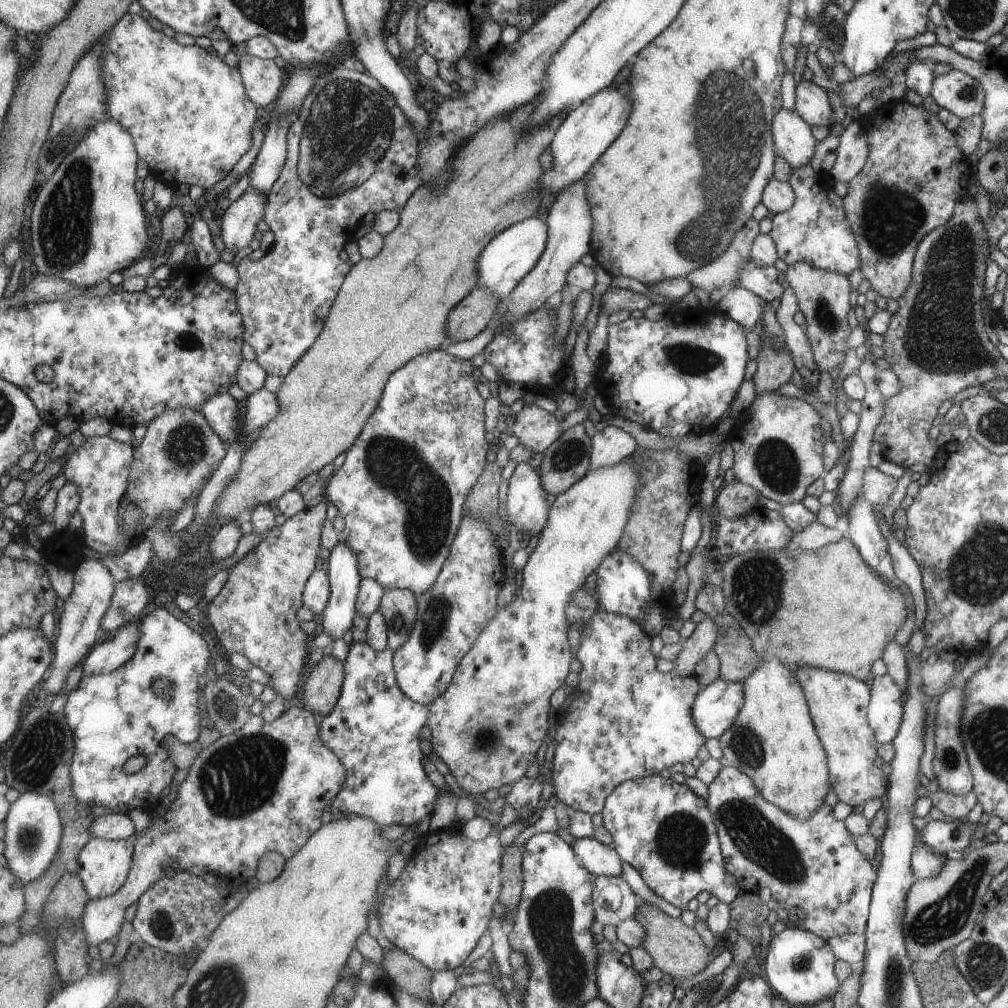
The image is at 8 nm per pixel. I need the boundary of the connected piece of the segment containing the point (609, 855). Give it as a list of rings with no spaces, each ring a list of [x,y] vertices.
[[[593,837],[573,838],[572,850],[584,867],[596,876],[621,876],[623,859],[611,845],[601,844]]]

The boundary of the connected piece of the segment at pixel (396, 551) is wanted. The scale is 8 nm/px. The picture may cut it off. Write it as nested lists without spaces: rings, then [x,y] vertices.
[[[440,349],[406,362],[389,378],[389,386],[381,394],[381,406],[365,422],[361,438],[344,452],[343,463],[329,476],[325,498],[343,518],[344,528],[338,539],[355,554],[361,579],[374,580],[387,590],[409,590],[418,597],[432,589],[444,568],[463,520],[465,496],[485,468],[483,400],[473,380],[469,380],[469,370],[468,360]]]

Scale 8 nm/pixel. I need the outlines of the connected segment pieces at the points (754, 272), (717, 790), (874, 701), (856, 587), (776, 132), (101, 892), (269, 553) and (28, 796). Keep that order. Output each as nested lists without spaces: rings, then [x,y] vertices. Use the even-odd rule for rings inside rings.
[[[745,262],[745,266],[741,266],[741,272],[737,274],[736,288],[748,290],[763,301],[770,303],[771,300],[775,298],[780,300],[783,296],[783,290],[785,290],[783,278],[783,274],[781,276],[781,273],[773,266],[757,268],[753,266],[753,263]]]
[[[731,765],[720,768],[719,772],[717,772],[717,776],[707,785],[707,790],[708,809],[713,815],[713,822],[716,825],[716,832],[719,835],[719,840],[721,842],[721,854],[725,857],[725,870],[735,878],[739,878],[739,880],[753,880],[753,882],[757,880],[757,882],[761,882],[761,889],[763,889],[763,886],[765,886],[764,888],[768,888],[770,890],[770,896],[773,901],[776,902],[776,912],[772,916],[773,918],[780,920],[787,928],[795,926],[801,930],[812,932],[825,940],[839,936],[840,934],[864,932],[865,925],[868,922],[868,906],[871,904],[872,888],[876,882],[876,874],[880,870],[880,858],[879,856],[876,856],[874,858],[866,859],[865,856],[859,852],[858,840],[845,828],[842,820],[833,818],[833,809],[831,806],[828,806],[825,803],[824,805],[821,805],[821,808],[817,810],[811,818],[799,822],[799,820],[793,818],[793,815],[787,814],[787,812],[781,810],[778,806],[773,806],[773,803],[766,800],[764,795],[760,793],[760,790],[757,790],[755,783],[744,773],[744,771],[737,770],[737,767]],[[795,906],[801,908],[803,920],[799,920],[799,922],[794,925],[793,922],[789,920],[787,911],[790,908],[795,908]]]
[[[887,674],[874,676],[869,681],[872,698],[868,706],[868,722],[877,742],[890,743],[901,724],[904,694]]]
[[[846,535],[841,540],[837,540],[835,544],[825,544],[825,546],[821,546],[821,548],[816,548],[815,550],[800,549],[799,547],[797,550],[791,550],[789,546],[786,546],[781,550],[774,551],[749,551],[742,555],[735,555],[732,558],[728,558],[720,571],[723,580],[721,580],[719,586],[723,591],[725,610],[741,626],[745,636],[749,638],[752,649],[758,656],[760,662],[777,658],[781,664],[788,666],[788,669],[793,674],[801,666],[811,666],[811,668],[822,668],[823,670],[852,675],[853,678],[865,681],[867,680],[867,674],[869,674],[869,668],[872,668],[873,662],[881,659],[885,645],[894,640],[893,636],[895,632],[897,632],[905,622],[905,618],[907,618],[905,596],[899,592],[898,583],[891,586],[891,584],[885,582],[885,579],[881,578],[880,574],[871,570],[868,563],[864,561],[864,558],[861,558],[860,551],[857,550],[857,547]]]
[[[781,107],[773,116],[771,130],[777,156],[781,156],[793,171],[809,164],[816,140],[809,125],[795,111]]]
[[[134,834],[127,840],[105,840],[92,838],[79,857],[79,875],[83,879],[90,899],[107,898],[121,890],[128,881],[132,864],[132,853],[135,852],[136,838]]]
[[[325,502],[305,508],[293,516],[287,517],[281,525],[263,536],[256,548],[249,550],[241,560],[227,570],[227,579],[217,596],[208,602],[207,620],[213,627],[216,637],[227,653],[237,652],[249,660],[251,666],[257,666],[268,678],[267,687],[275,690],[278,698],[285,704],[297,690],[299,672],[305,664],[305,634],[299,630],[295,620],[295,610],[299,600],[303,600],[304,585],[315,570],[317,560],[317,536],[321,532],[325,519]]]
[[[22,792],[12,803],[9,814],[5,820],[5,850],[7,866],[21,879],[24,884],[29,884],[41,878],[51,868],[65,830],[58,802],[51,793],[47,792]]]

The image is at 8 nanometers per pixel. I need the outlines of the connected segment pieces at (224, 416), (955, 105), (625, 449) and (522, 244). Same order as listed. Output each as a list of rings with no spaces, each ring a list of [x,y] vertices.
[[[213,394],[201,406],[201,411],[226,447],[237,442],[235,440],[235,420],[237,420],[237,404],[232,396],[225,394]]]
[[[951,69],[934,76],[930,95],[939,108],[949,110],[957,118],[980,115],[984,109],[985,92],[969,75]]]
[[[604,426],[592,436],[592,456],[589,457],[589,469],[601,466],[613,466],[621,462],[625,456],[639,448],[635,440],[622,429]]]
[[[536,215],[527,217],[523,221],[508,226],[485,247],[477,262],[477,274],[480,278],[476,286],[485,286],[485,290],[491,290],[497,298],[507,296],[517,283],[537,264],[539,256],[545,250],[547,240],[546,222]]]

